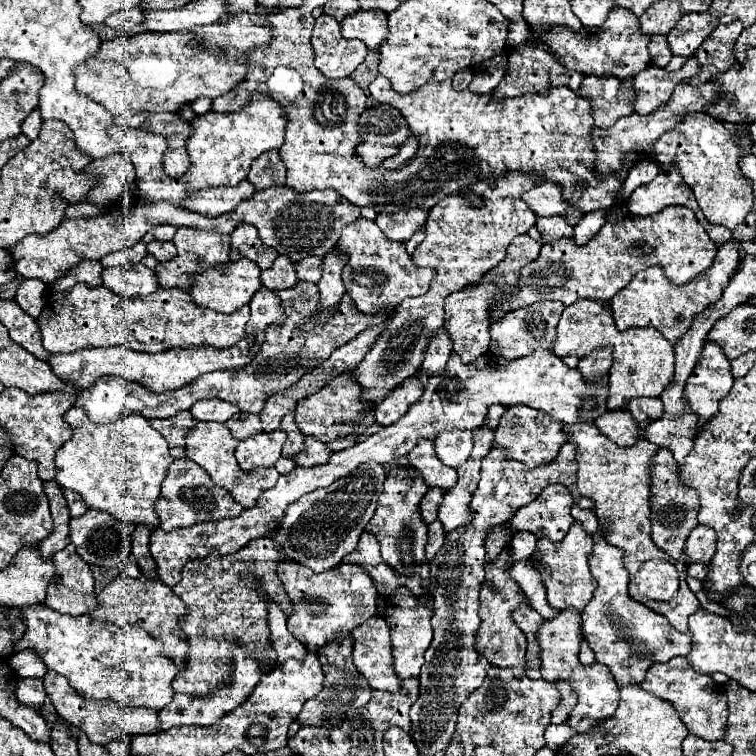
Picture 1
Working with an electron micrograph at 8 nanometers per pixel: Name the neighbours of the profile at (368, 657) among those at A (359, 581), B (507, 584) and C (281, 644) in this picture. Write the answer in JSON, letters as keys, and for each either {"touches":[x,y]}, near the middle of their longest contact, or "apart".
{"A":{"touches":[364,622]},"B":"apart","C":"apart"}

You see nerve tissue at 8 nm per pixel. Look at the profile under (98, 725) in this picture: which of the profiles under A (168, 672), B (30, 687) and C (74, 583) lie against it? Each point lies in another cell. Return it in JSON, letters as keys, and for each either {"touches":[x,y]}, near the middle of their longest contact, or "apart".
{"A":{"touches":[98,699]},"B":{"touches":[44,688]},"C":"apart"}

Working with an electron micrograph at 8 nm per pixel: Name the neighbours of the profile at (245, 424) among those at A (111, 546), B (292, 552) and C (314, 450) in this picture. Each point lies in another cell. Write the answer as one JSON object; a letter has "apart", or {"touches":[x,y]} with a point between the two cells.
{"A":"apart","B":"apart","C":"apart"}

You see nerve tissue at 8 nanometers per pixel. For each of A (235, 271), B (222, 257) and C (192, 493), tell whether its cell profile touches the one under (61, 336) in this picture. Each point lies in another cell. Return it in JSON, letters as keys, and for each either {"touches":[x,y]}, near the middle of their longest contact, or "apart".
{"A":{"touches":[212,308]},"B":{"touches":[173,287]},"C":"apart"}

